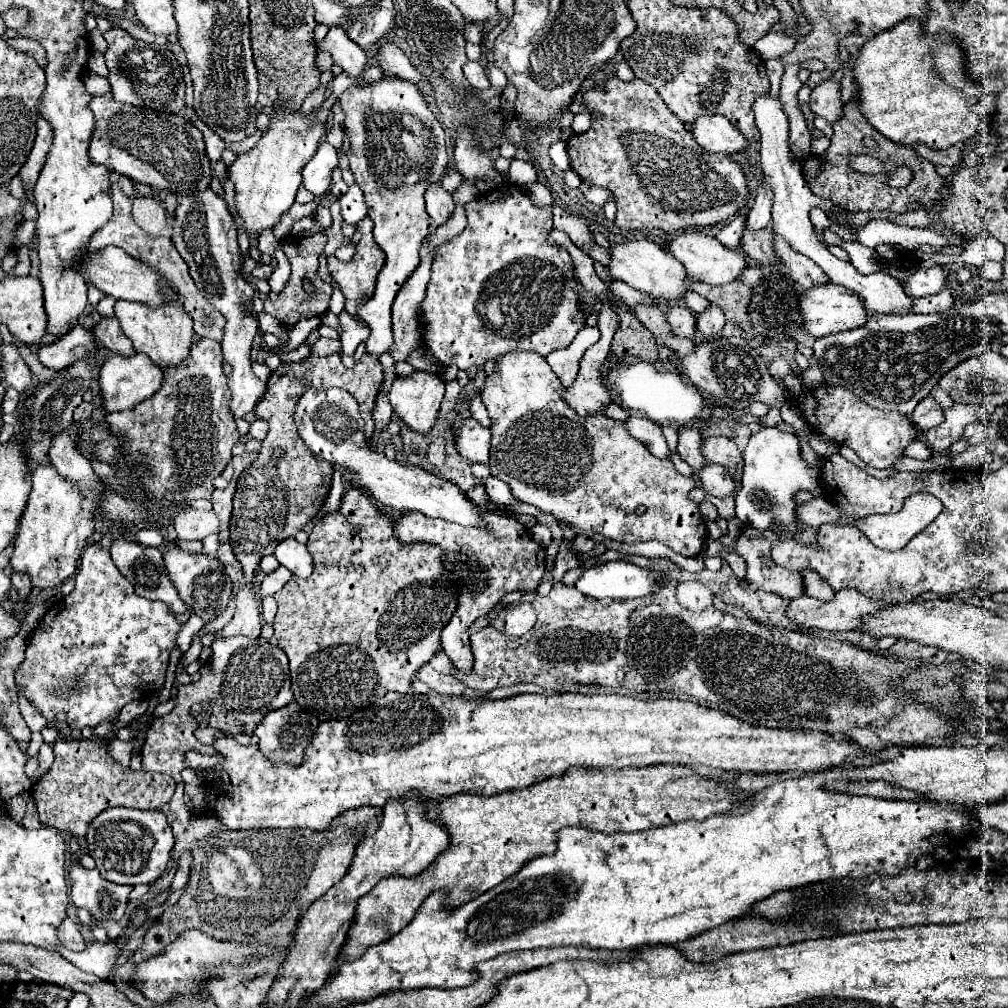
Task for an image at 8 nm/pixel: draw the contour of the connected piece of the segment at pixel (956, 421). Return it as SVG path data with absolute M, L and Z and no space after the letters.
M952 404L944 410L944 422L932 430L926 432L928 446L936 452L948 450L954 442L962 440L962 432L966 424L972 422L988 422L990 414L980 406L968 406L968 404Z

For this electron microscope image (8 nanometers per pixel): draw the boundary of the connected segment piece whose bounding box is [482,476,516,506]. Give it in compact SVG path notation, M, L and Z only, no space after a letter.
M490 476L490 478L482 480L482 486L486 488L486 492L488 492L488 496L490 496L490 500L492 500L494 504L504 504L504 506L508 506L508 504L516 502L516 498L512 496L510 488L508 488L502 480L496 480L496 478Z

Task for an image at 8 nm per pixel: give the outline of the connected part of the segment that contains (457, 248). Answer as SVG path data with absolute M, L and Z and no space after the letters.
M508 182L478 196L464 208L468 226L462 234L436 248L432 278L426 298L420 304L420 334L426 350L430 350L442 366L454 364L474 378L476 370L496 356L520 350L548 356L554 350L570 346L578 330L586 324L586 316L580 310L570 254L546 242L546 234L552 228L552 206L536 206L520 186Z

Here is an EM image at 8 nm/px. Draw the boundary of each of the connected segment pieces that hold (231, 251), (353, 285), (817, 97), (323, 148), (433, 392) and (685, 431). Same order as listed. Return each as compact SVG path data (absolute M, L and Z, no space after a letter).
M210 188L196 190L196 192L184 192L178 196L178 206L174 212L174 232L172 232L172 244L176 246L178 254L184 258L184 262L190 268L190 276L204 298L210 300L210 304L220 310L226 318L224 338L220 342L224 360L232 366L232 374L228 376L228 386L232 392L232 414L234 418L242 418L250 410L256 408L256 404L266 394L266 382L258 380L252 372L252 360L250 360L250 348L252 340L258 330L258 320L246 310L246 304L254 298L254 288L242 278L240 272L240 246L238 246L238 232L236 224L232 222L232 214L228 212L228 206L224 198L220 198Z
M366 216L366 218L362 218L360 222L358 222L358 230L360 230L360 242L356 244L356 254L352 256L352 260L350 262L340 262L340 260L336 260L334 256L330 256L328 258L328 270L330 270L330 274L332 274L332 278L334 278L334 282L342 288L342 292L344 292L344 296L346 296L346 306L344 306L344 310L350 314L350 316L354 316L358 322L362 322L360 318L358 318L358 310L370 300L370 296L374 294L374 282L376 282L376 276L378 276L378 272L380 272L380 268L382 268L382 264L384 264L384 252L376 246L376 242L374 242L374 238L372 238L372 222L370 222L370 218Z
M824 80L810 94L810 110L816 116L826 118L830 124L842 118L842 102L840 102L840 84L834 80Z
M322 140L318 144L318 150L314 154L314 158L302 168L302 184L306 190L310 190L314 196L320 196L328 190L330 186L330 174L332 168L338 164L336 158L336 148L332 144L328 144L326 140Z
M418 370L410 378L396 378L388 398L394 414L410 430L426 434L436 422L436 414L444 398L444 380Z
M678 428L678 448L676 448L676 452L694 470L700 470L700 466L706 462L704 456L700 454L700 442L702 442L700 430L696 430L696 428Z

